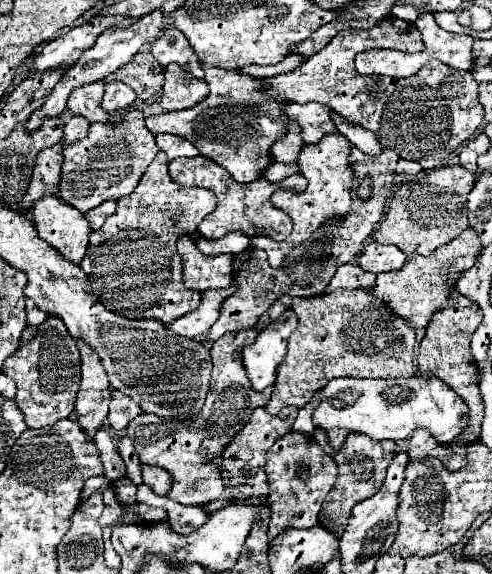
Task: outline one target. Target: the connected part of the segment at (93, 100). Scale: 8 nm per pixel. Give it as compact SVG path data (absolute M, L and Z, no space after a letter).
M93 82L93 84L85 84L83 88L77 88L75 92L71 92L71 96L69 96L69 100L67 100L67 112L71 114L71 116L83 116L83 118L87 118L91 124L93 122L111 122L111 124L117 124L117 122L113 122L113 114L107 114L107 112L103 112L101 110L101 96L103 96L103 82Z

